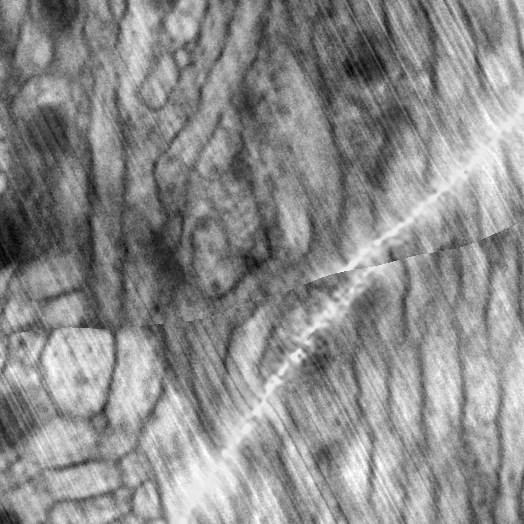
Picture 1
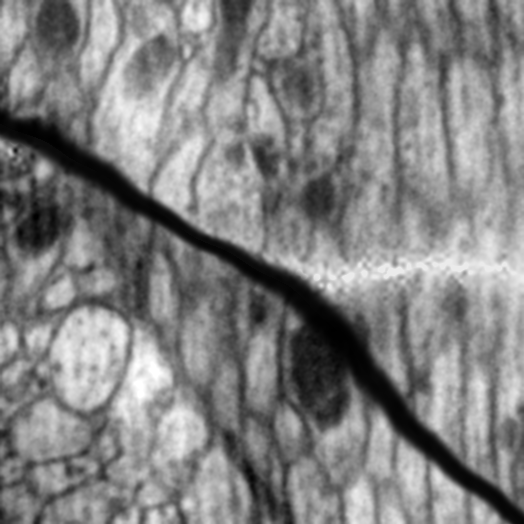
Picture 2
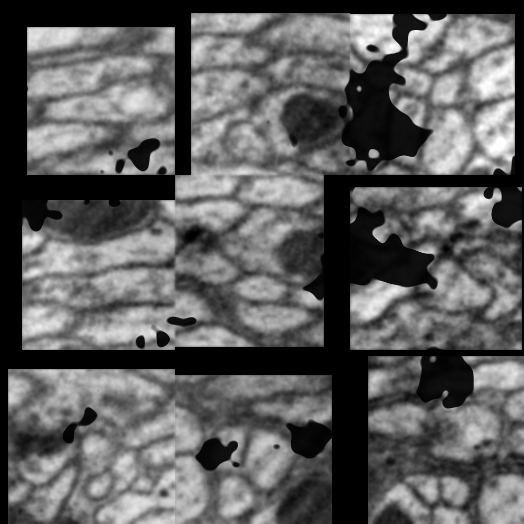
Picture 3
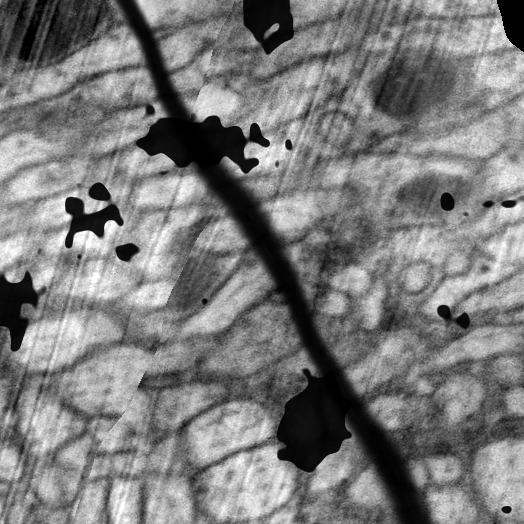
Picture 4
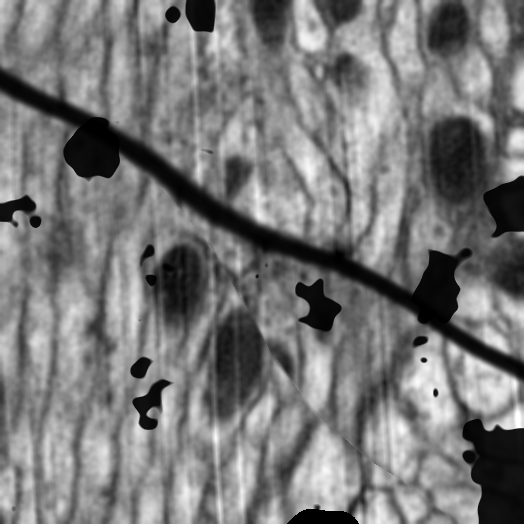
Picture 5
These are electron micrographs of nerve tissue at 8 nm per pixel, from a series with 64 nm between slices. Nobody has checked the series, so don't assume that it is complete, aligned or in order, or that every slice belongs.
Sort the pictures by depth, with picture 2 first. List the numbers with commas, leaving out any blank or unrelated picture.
2, 5, 1, 3, 4

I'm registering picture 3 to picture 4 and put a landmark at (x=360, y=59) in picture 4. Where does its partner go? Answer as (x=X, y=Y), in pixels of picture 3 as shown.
(x=277, y=78)

